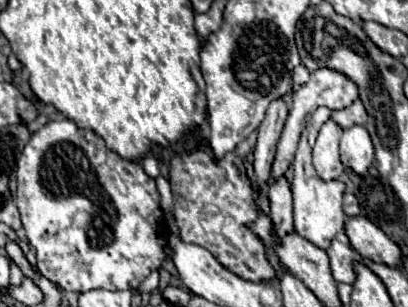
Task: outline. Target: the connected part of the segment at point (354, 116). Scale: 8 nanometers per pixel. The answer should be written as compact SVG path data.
M356 99L350 107L346 109L340 109L340 111L334 111L332 113L332 119L342 127L342 129L348 129L352 125L364 125L366 123L366 111L362 107L362 101Z

